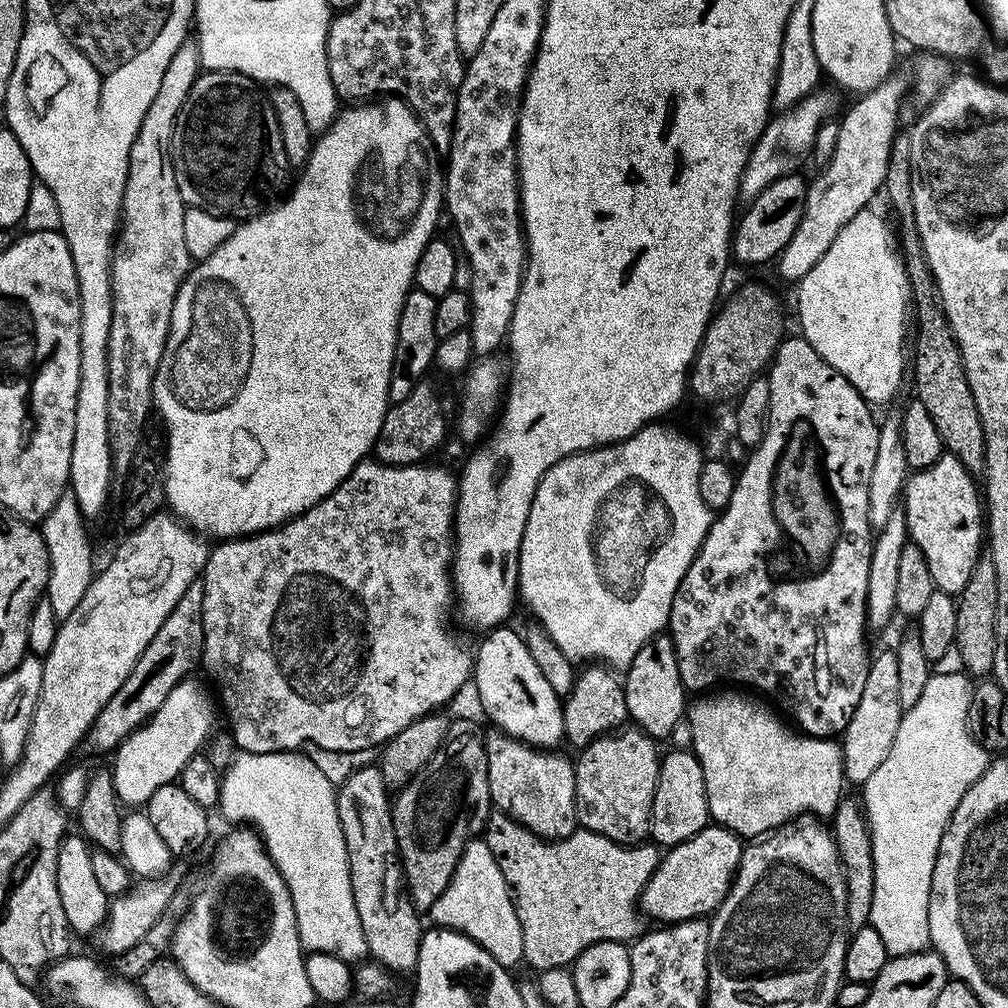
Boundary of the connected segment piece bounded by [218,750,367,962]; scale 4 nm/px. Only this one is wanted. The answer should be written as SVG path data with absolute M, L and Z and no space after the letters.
M300 750L266 754L237 751L232 763L222 772L218 808L232 820L252 820L251 827L263 840L265 851L288 884L302 948L309 953L329 952L340 960L356 962L361 959L360 950L367 949L367 946L360 943L364 934L350 886L346 838L338 822L337 789L334 784L332 788L327 774L304 754Z

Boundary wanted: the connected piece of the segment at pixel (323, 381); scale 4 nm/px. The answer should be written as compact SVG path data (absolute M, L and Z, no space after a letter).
M384 98L384 99L381 99L381 100L380 100L380 101L379 101L379 102L364 102L364 103L361 103L361 104L360 104L360 105L359 105L359 106L348 106L348 107L345 107L345 108L348 108L348 109L346 109L346 110L345 110L345 112L344 112L344 109L343 109L343 111L341 111L341 112L340 112L340 113L339 113L339 115L337 115L337 117L336 117L336 119L335 119L335 121L334 121L334 123L333 123L333 125L332 125L332 127L331 127L331 128L329 128L329 129L327 129L327 131L325 131L325 132L324 132L324 133L323 133L323 135L321 135L321 136L320 136L320 137L319 137L319 139L317 139L317 140L316 140L316 141L315 141L315 143L313 143L313 145L312 145L312 153L310 153L310 155L309 155L309 156L308 156L308 161L307 161L307 162L306 162L306 163L304 163L304 164L303 164L303 166L302 166L302 172L304 172L304 177L302 177L302 178L301 178L301 180L300 180L300 181L298 181L298 182L297 182L297 184L296 184L296 189L294 189L294 190L293 190L293 192L292 192L292 197L290 197L290 198L289 198L289 200L284 200L284 201L282 201L282 202L281 202L281 204L280 204L280 205L278 205L278 206L277 206L277 208L272 208L272 209L270 209L270 210L269 210L269 212L264 212L264 213L262 213L262 214L261 214L261 216L256 216L256 215L253 215L253 216L252 216L252 217L251 217L251 218L248 218L248 219L252 219L252 218L253 218L253 220L248 220L248 221L246 221L246 222L245 222L245 224L244 224L244 225L242 225L242 226L241 226L241 228L240 228L240 229L238 229L238 230L237 230L237 232L236 232L236 233L235 233L235 231L233 231L233 232L232 232L232 233L231 233L231 235L229 235L229 237L228 237L228 239L227 239L227 240L226 240L226 241L224 241L224 243L222 243L222 244L220 244L220 245L219 245L219 246L218 246L218 247L216 247L216 248L215 248L215 251L214 251L214 252L213 252L213 253L212 253L212 255L211 255L211 256L210 256L210 257L209 257L209 258L208 258L208 259L207 259L207 261L206 261L206 263L205 263L205 264L204 264L204 265L203 265L203 267L201 267L201 268L204 268L204 267L205 267L205 268L204 268L204 269L202 269L202 270L201 270L201 272L200 272L200 277L198 277L198 278L197 278L197 280L196 280L196 284L197 284L197 286L198 286L198 287L200 287L200 288L196 288L196 284L195 284L195 282L194 282L194 281L192 281L192 278L186 278L186 279L184 279L184 280L183 280L183 281L182 281L182 282L181 282L181 283L180 283L180 289L179 289L179 290L178 290L178 294L177 294L177 295L176 295L176 297L175 297L175 298L174 298L174 310L173 310L173 311L172 311L172 313L171 313L171 314L170 314L170 330L169 330L169 331L168 331L168 337L167 337L167 338L166 338L166 346L165 346L165 347L164 347L164 349L163 349L163 350L162 350L162 362L158 362L158 370L157 370L157 371L156 371L156 373L155 373L155 374L154 374L154 382L153 382L153 383L152 383L152 403L153 403L153 405L154 405L154 412L155 412L155 415L156 415L156 416L157 416L157 417L158 417L158 416L159 416L159 415L160 415L160 420L161 420L161 422L162 422L162 423L164 423L164 432L165 432L165 434L166 434L166 435L168 435L168 445L166 445L166 446L165 446L165 448L164 448L164 456L165 456L165 460L164 460L164 464L163 464L163 460L162 460L162 471L163 471L163 474L164 474L164 498L165 498L165 501L166 501L166 504L167 504L167 507L168 507L168 508L169 508L169 509L170 509L170 511L171 511L171 513L172 513L172 515L173 515L173 516L175 516L175 517L176 517L176 519L177 519L177 520L179 520L179 521L181 521L181 522L183 522L183 523L184 523L184 524L185 524L185 525L187 525L187 527L189 527L189 528L191 528L191 529L193 529L193 530L195 530L195 531L197 531L197 532L199 532L199 533L201 533L201 534L207 534L207 535L208 535L208 536L209 536L209 537L212 537L212 536L216 536L216 537L215 537L215 539L216 539L216 540L217 540L217 541L222 541L222 540L235 540L235 539L236 539L236 537L237 537L237 536L253 536L253 534L254 534L254 533L255 533L255 532L267 532L267 531L268 531L268 529L270 529L270 528L279 528L279 527L280 527L280 525L281 525L281 524L285 524L285 523L286 523L286 522L287 522L287 520L293 520L293 519L294 519L294 517L295 517L295 516L298 516L298 515L300 515L300 513L302 513L302 512L305 512L305 510L306 510L306 509L308 509L308 508L312 508L312 507L313 507L313 506L315 506L315 504L317 504L317 502L318 502L318 501L319 501L319 500L321 500L321 499L322 499L322 498L326 498L326 497L327 497L327 496L328 496L328 495L330 495L330 494L331 494L331 492L333 492L333 490L334 490L334 489L336 489L336 488L337 488L337 486L338 486L338 485L339 485L339 484L341 484L341 482L342 482L342 481L344 481L344 480L345 480L345 479L346 479L346 477L348 477L348 476L349 476L349 475L350 475L350 473L351 473L351 472L352 472L352 471L353 471L353 470L354 470L354 466L355 466L355 465L356 465L356 464L358 464L358 463L360 463L360 461L361 461L361 460L363 460L363 459L365 459L365 457L367 457L367 456L368 456L368 455L369 455L369 453L371 453L371 452L372 452L372 451L373 451L373 448L374 448L374 445L375 445L375 443L376 443L376 436L377 436L377 434L378 434L378 433L380 433L380 431L381 431L381 430L382 430L382 422L383 422L383 421L384 421L384 416L385 416L385 414L387 414L387 413L388 413L388 409L389 409L389 407L390 407L390 401L389 401L389 399L388 399L388 391L389 391L389 390L390 390L390 378L391 378L391 377L392 377L392 367L393 367L393 366L394 366L394 358L395 358L395 357L396 357L396 339L397 339L397 338L398 338L398 322L399 322L399 321L400 321L400 315L401 315L401 314L402 314L402 306L403 306L403 305L404 305L404 303L405 303L405 302L406 302L406 298L407 298L407 297L408 297L408 294L409 294L409 292L411 292L411 291L413 291L413 288L414 288L414 281L415 281L415 279L416 279L416 267L417 267L417 266L418 266L418 264L419 264L419 258L420 258L420 256L421 256L421 255L422 255L422 253L423 253L423 252L424 252L424 248L425 248L425 247L427 247L427 245L428 245L428 244L429 244L429 243L431 243L431 242L432 242L432 241L433 241L433 239L434 239L434 237L435 237L435 236L436 236L436 235L437 235L437 232L436 232L436 223L438 223L438 222L439 222L439 220L440 220L440 216L441 216L441 220L442 220L442 209L443 209L443 208L444 208L444 207L445 207L445 202L444 202L444 172L443 172L443 171L441 171L441 169L439 169L439 170L438 170L438 169L436 169L436 164L435 164L435 162L434 162L434 161L432 161L432 160L431 160L431 158L430 158L430 157L428 157L428 156L427 156L427 152L428 152L428 148L429 148L429 149L430 149L430 141L429 141L429 138L428 138L428 134L427 134L427 132L425 132L425 131L424 131L424 126L423 126L423 124L421 124L421 123L420 123L420 121L419 121L419 120L417 120L417 118L416 118L416 114L415 114L415 112L413 112L413 111L412 111L412 109L411 109L411 108L409 108L409 107L408 107L408 105L407 105L407 104L405 104L405 103L404 103L404 101L403 101L403 100L401 100L401 99L399 99L399 98Z

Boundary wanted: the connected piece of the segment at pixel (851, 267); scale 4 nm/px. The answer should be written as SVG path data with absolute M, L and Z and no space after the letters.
M873 210L854 214L838 238L830 242L830 250L818 258L814 270L798 281L800 293L796 300L800 303L800 328L805 340L818 350L818 354L838 374L842 374L873 405L888 400L906 380L906 344L904 348L904 327L910 324L910 289L908 275L904 273L901 253L892 249L894 234L884 225L884 220Z

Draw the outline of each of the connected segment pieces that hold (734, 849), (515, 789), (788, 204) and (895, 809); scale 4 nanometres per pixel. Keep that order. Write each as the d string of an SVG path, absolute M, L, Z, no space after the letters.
M715 822L694 834L694 838L667 849L640 894L638 904L643 915L653 916L656 922L679 922L714 913L732 886L744 850L741 837Z
M499 730L493 733L484 741L493 805L545 840L561 840L577 831L575 763L559 756L559 751L533 748Z
M800 174L783 176L778 182L770 182L758 198L754 198L743 209L734 228L731 255L744 264L764 264L767 260L775 261L780 252L794 238L794 230L804 213L804 203L808 197L808 184Z
M960 670L939 672L928 677L922 698L901 715L890 754L886 754L882 766L878 766L862 785L862 806L866 811L874 858L874 894L868 924L878 940L884 943L883 951L889 957L923 952L929 947L928 903L938 846L952 811L958 802L962 802L962 794L982 778L990 763L990 753L978 746L968 732L968 707L973 690L969 677Z

